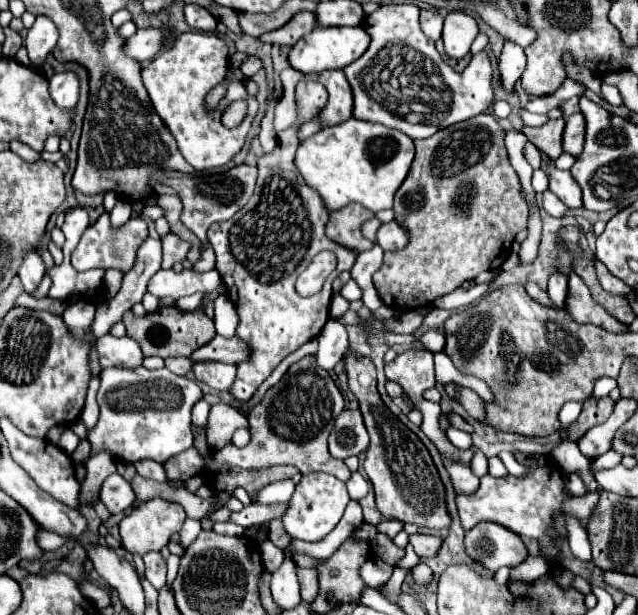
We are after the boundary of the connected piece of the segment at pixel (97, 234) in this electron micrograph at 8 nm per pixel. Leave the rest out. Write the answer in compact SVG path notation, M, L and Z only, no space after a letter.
M102 214L98 218L98 222L94 226L88 226L88 230L82 234L80 244L72 252L72 266L76 270L90 270L90 268L106 270L106 268L116 268L122 274L128 274L130 268L134 266L136 252L138 252L142 240L146 240L146 238L148 238L148 226L146 226L146 222L140 216L130 218L122 228L112 230L108 214Z

